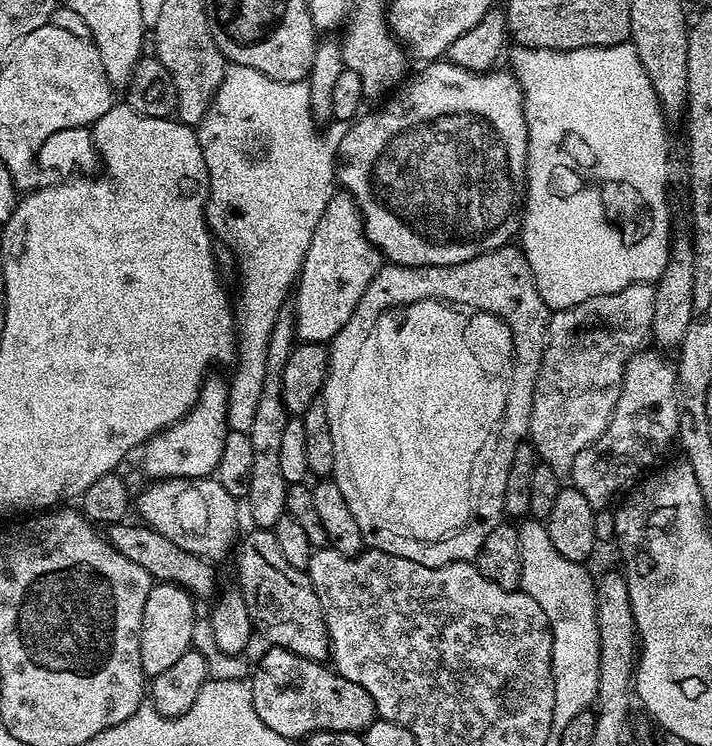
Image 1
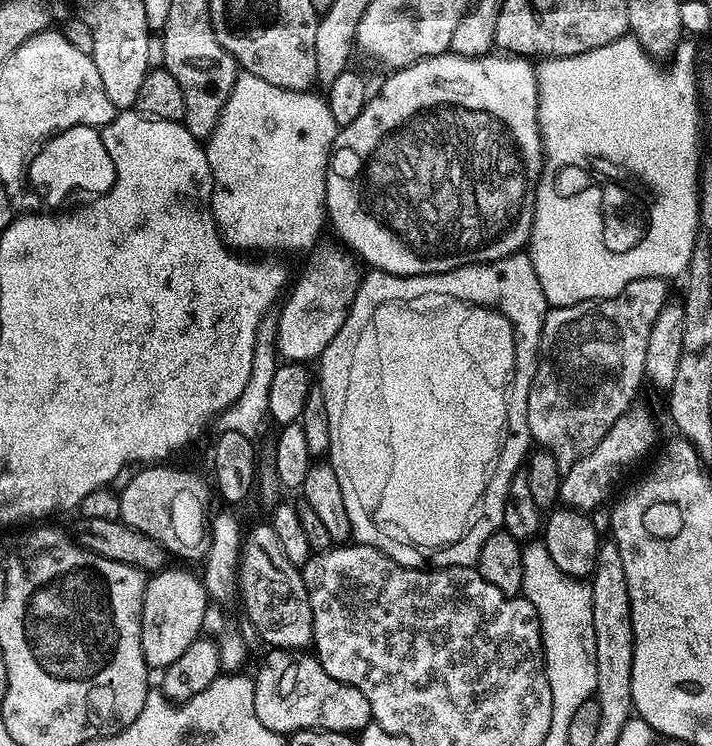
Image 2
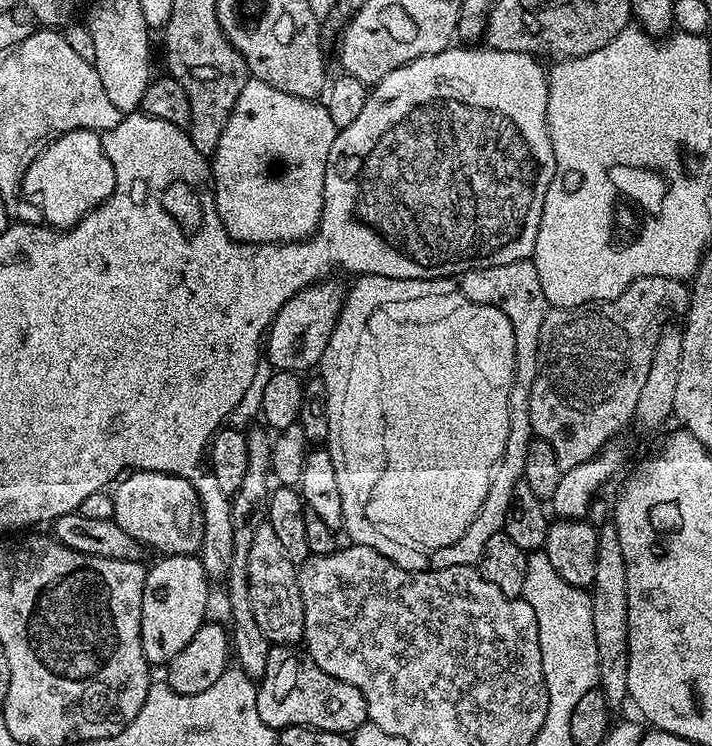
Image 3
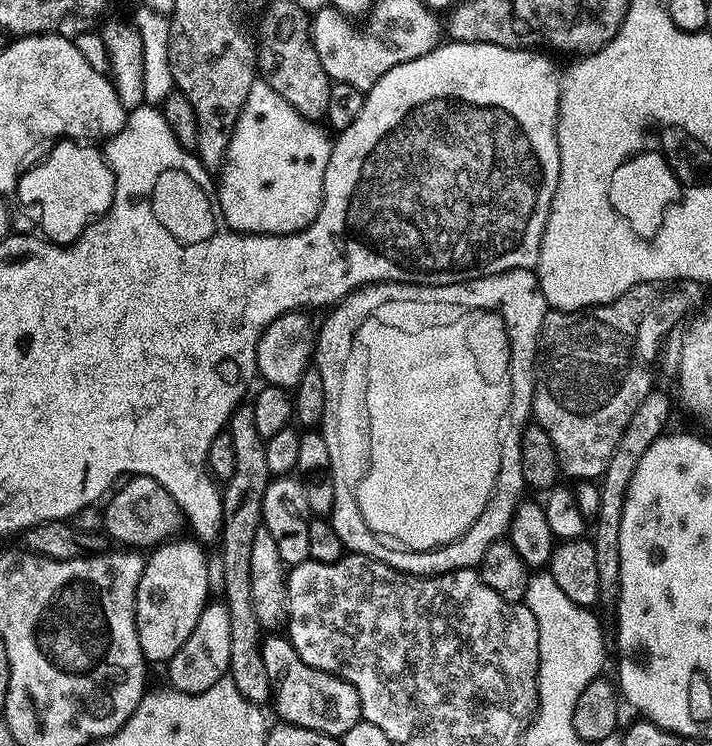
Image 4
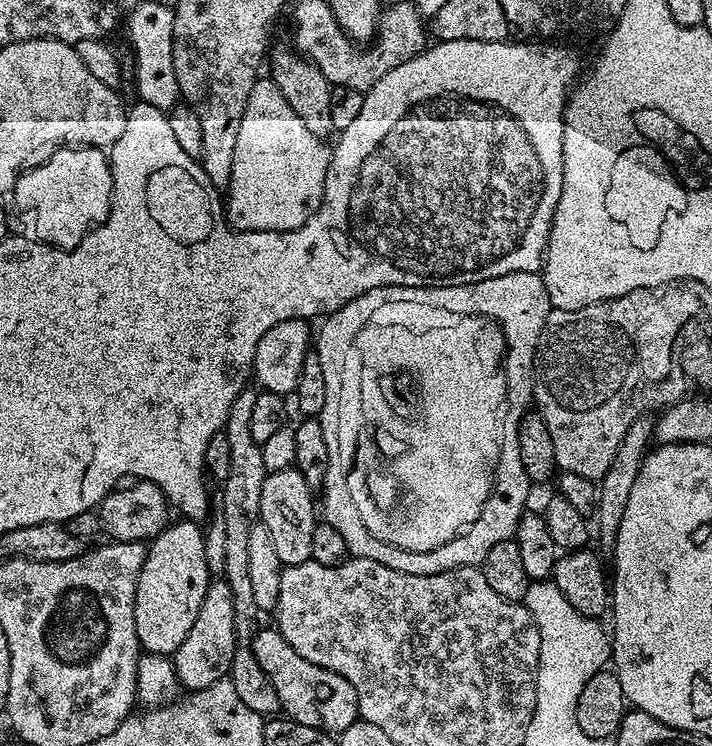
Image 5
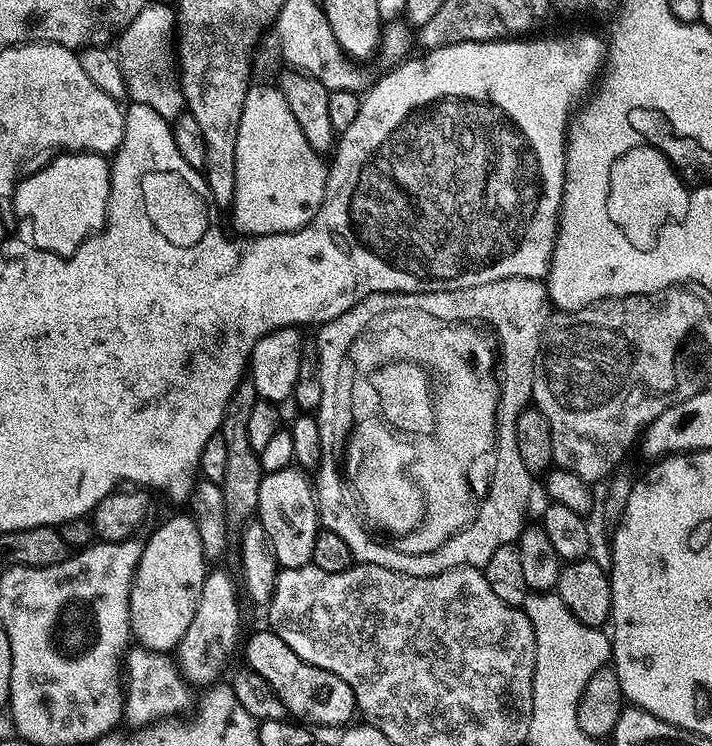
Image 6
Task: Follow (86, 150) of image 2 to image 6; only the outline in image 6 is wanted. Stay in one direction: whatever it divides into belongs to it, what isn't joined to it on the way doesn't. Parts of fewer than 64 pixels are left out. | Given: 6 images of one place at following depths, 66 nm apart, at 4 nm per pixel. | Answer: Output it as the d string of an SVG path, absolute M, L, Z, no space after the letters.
M95 152L57 155L33 176L19 181L10 197L20 223L19 235L38 250L73 256L84 240L103 229L108 219L111 181L110 164L103 155Z

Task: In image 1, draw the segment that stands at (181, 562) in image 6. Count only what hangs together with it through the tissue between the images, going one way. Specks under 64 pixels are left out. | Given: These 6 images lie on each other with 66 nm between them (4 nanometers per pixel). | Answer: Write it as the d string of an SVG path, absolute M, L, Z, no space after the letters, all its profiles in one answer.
M153 583L150 594L146 594L146 607L142 609L142 630L140 631L140 653L145 677L162 674L169 666L174 666L182 654L192 647L192 635L198 617L197 601L192 593L176 584Z

